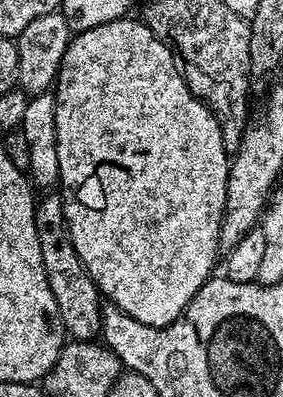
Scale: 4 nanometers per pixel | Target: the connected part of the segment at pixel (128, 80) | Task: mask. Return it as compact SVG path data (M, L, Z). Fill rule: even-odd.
M122 18L120 20L112 20L106 24L100 24L94 28L89 28L86 32L76 33L70 39L67 50L61 59L59 66L59 74L55 85L55 138L59 146L59 195L65 204L65 213L67 214L67 226L71 230L71 242L75 242L75 250L79 254L79 258L83 262L85 271L89 277L95 282L95 286L100 290L102 297L112 307L123 310L131 318L135 318L135 322L143 322L152 328L165 328L171 322L175 322L185 313L185 308L191 302L191 298L195 298L198 290L205 285L206 280L214 275L213 263L216 262L217 256L219 260L219 249L221 247L221 223L223 222L223 214L225 213L225 199L227 198L227 178L229 177L229 165L231 163L230 153L226 152L223 146L223 134L219 130L219 122L214 118L213 113L209 111L204 100L197 99L193 92L187 86L182 69L179 67L178 61L175 59L175 53L170 50L168 44L161 40L151 31L140 19Z

